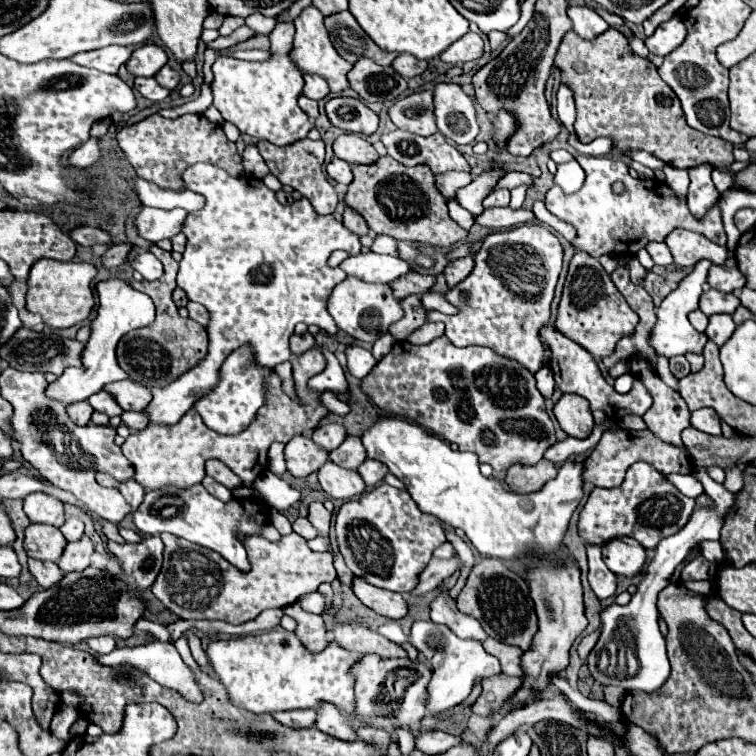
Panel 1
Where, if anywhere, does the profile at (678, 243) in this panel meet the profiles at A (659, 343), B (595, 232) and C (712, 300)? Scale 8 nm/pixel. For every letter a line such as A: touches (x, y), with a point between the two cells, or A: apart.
A: touches (705, 260)
B: touches (697, 232)
C: apart

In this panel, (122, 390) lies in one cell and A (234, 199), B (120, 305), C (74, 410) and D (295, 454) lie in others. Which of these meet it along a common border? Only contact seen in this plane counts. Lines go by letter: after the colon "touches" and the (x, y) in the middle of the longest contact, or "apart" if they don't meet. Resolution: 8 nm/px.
A: touches (150, 400)
B: touches (115, 381)
C: apart
D: apart

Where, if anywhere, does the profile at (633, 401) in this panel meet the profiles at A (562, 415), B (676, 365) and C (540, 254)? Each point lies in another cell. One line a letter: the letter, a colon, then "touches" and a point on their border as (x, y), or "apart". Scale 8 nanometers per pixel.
A: touches (582, 397)
B: apart
C: touches (541, 328)

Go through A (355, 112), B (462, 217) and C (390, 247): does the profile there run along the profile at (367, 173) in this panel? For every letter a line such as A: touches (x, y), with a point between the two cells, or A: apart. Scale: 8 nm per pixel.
A: apart
B: touches (454, 219)
C: touches (388, 235)

